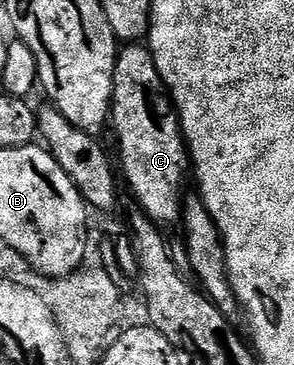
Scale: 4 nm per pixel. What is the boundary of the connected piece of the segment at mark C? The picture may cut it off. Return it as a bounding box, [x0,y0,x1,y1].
[112,45,192,225]

